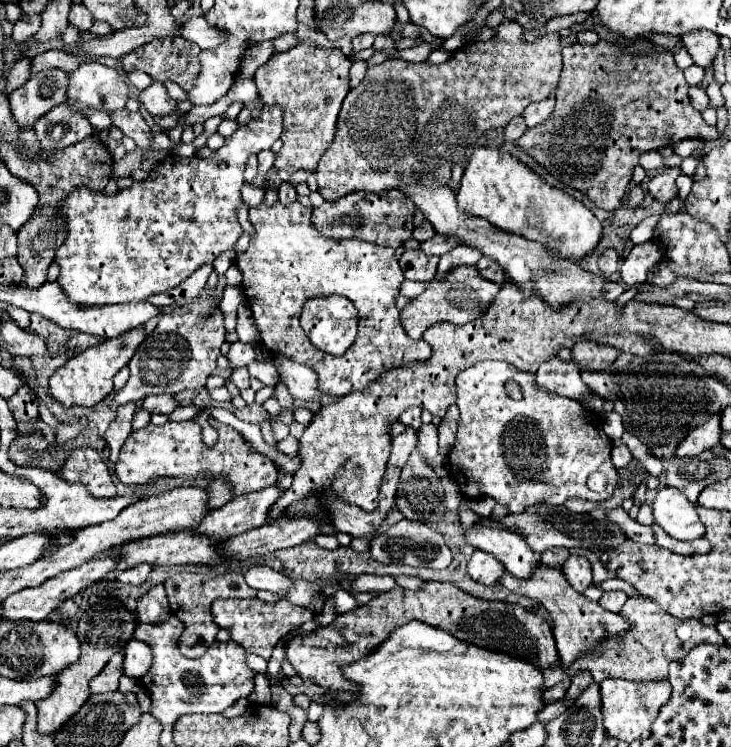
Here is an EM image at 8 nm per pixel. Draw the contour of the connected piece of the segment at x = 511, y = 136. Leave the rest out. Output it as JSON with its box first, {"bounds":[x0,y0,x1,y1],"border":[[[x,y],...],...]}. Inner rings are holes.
{"bounds":[505,117,527,141],"border":[[[515,117],[507,127],[505,127],[505,139],[507,141],[517,141],[523,133],[525,133],[527,125],[523,121],[523,117]]]}

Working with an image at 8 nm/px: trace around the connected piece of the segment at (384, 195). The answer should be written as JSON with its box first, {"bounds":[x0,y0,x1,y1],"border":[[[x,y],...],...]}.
{"bounds":[311,189,415,249],"border":[[[387,189],[381,193],[349,193],[341,201],[325,201],[321,207],[313,209],[311,223],[327,239],[359,239],[383,247],[399,249],[413,233],[413,213],[415,205],[399,189]]]}

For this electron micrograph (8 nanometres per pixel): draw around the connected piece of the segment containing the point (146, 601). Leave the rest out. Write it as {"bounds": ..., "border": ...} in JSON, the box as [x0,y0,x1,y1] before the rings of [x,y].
{"bounds":[137,585,171,625],"border":[[[157,585],[157,587],[149,589],[137,601],[137,619],[139,619],[139,623],[151,623],[151,625],[155,625],[155,623],[167,621],[169,613],[171,613],[171,609],[169,609],[163,585]]]}

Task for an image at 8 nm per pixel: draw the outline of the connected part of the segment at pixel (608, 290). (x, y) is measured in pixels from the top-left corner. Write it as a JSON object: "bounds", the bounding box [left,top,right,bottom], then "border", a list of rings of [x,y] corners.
{"bounds":[602,282,625,301],"border":[[[607,282],[603,290],[604,295],[602,296],[602,298],[607,301],[616,301],[625,292],[622,286],[614,282]]]}

